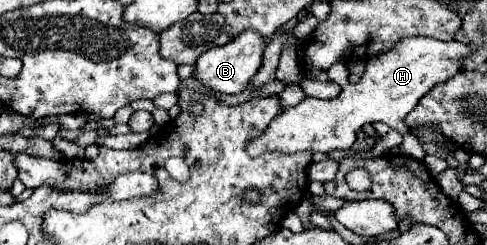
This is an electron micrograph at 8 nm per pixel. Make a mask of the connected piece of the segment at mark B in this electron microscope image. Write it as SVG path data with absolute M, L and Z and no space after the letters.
M246 30L238 38L230 40L224 46L216 46L212 50L206 50L200 54L200 58L194 64L192 78L198 80L206 90L210 92L224 92L224 94L240 94L248 88L252 76L262 66L262 54L264 54L264 40L260 34Z

